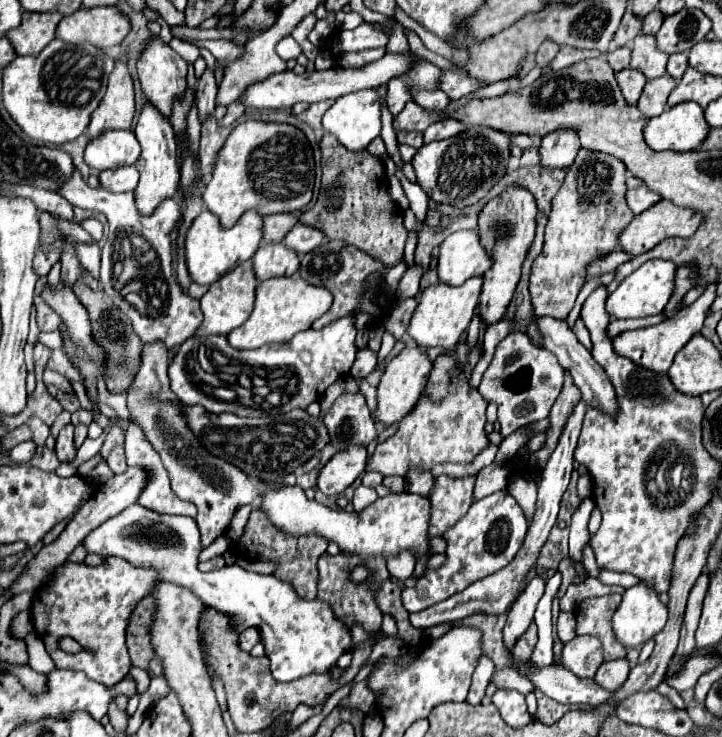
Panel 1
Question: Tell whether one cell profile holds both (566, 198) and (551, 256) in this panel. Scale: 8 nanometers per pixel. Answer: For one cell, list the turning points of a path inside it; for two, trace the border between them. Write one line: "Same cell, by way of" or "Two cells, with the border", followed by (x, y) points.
Same cell, by way of (554, 248)

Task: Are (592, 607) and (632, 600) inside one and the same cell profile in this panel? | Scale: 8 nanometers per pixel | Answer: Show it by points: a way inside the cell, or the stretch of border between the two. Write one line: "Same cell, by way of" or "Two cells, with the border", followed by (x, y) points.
Two cells, with the border (622, 595), (621, 603), (617, 609), (614, 609), (613, 617), (610, 617), (610, 627), (612, 627), (614, 639), (617, 639), (619, 643)

